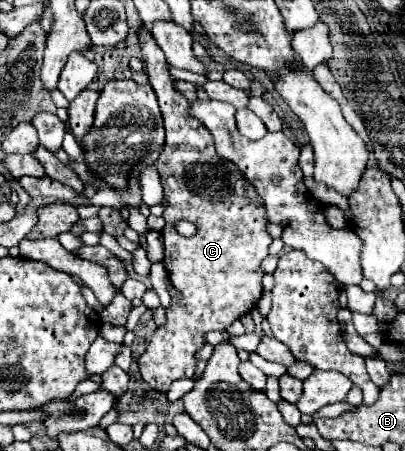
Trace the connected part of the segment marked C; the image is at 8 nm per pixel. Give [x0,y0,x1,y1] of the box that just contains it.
[139,28,273,392]

